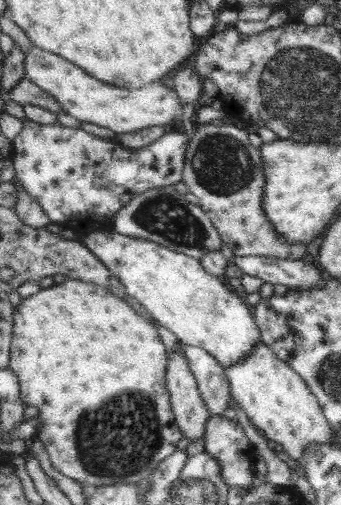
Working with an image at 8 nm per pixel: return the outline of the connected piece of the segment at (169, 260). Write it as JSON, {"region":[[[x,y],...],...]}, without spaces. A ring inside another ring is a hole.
{"region":[[[115,229],[95,230],[84,234],[83,239],[85,245],[89,246],[89,249],[92,249],[127,287],[127,293],[137,298],[152,314],[154,320],[176,334],[179,341],[205,348],[225,368],[229,364],[235,364],[241,358],[245,358],[253,350],[253,346],[261,340],[259,326],[255,325],[247,305],[233,293],[232,289],[225,287],[225,279],[210,275],[201,260],[190,257],[189,254],[169,249],[169,246],[161,245],[159,242],[139,236],[133,237]]]}

